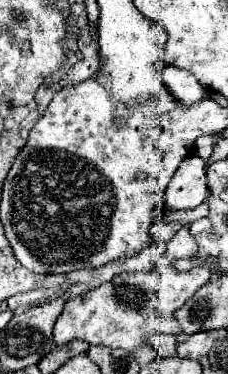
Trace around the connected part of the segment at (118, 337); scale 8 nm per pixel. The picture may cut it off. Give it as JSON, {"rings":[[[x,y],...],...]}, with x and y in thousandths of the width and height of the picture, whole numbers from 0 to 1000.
{"rings":[[[671,714],[654,730],[531,730],[478,757],[452,757],[373,789],[285,805],[276,837],[259,842],[232,906],[268,928],[320,906],[382,912],[399,922],[452,922],[487,933],[592,939],[627,922],[627,901],[662,890],[750,890],[785,896],[785,864],[759,837],[873,773],[908,757],[925,725],[890,714],[846,714],[785,730],[768,714]]]}

